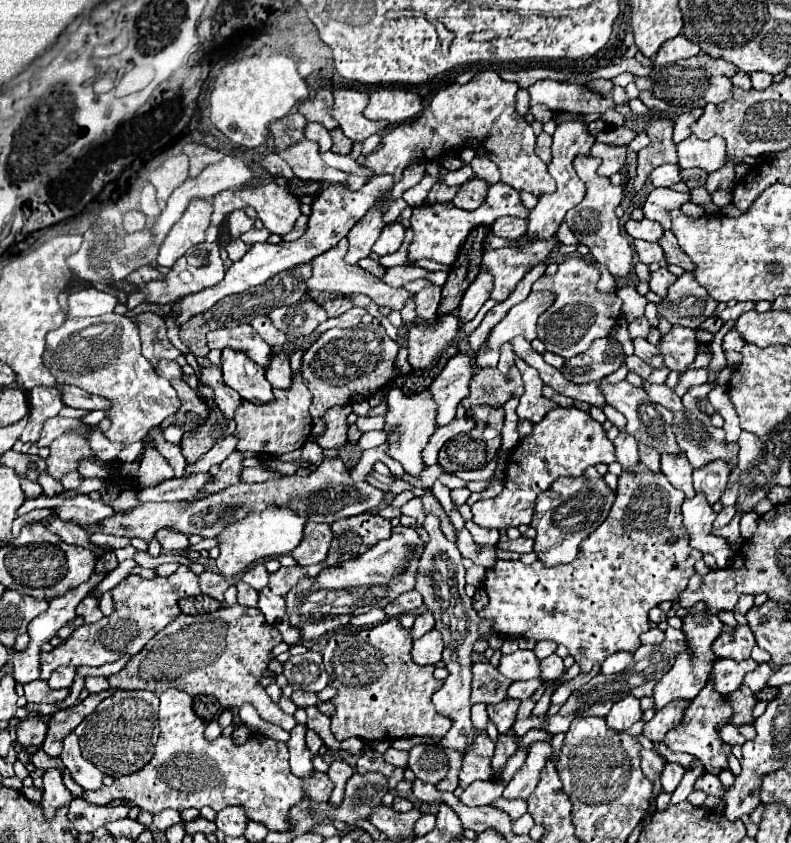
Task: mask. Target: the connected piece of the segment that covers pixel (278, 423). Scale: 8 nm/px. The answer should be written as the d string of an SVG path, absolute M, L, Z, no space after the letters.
M294 376L292 388L274 390L274 396L276 398L268 404L252 404L246 400L240 402L240 408L236 408L234 414L236 434L240 438L238 448L254 448L254 454L260 456L282 456L304 446L312 432L312 416L308 414L308 406L312 402L310 390L300 376Z

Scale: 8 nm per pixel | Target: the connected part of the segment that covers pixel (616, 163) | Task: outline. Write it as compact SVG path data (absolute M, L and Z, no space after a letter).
M596 142L592 146L592 152L590 152L594 158L600 158L602 164L598 168L600 176L606 176L610 178L612 174L620 172L622 166L624 166L624 160L626 160L626 146L622 148L616 148L616 146L608 146L608 144L600 144Z

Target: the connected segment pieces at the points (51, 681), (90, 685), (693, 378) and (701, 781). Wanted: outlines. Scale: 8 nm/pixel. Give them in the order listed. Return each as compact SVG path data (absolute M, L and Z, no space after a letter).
M56 668L56 672L52 672L52 676L48 678L48 686L58 690L58 688L70 688L72 680L74 680L76 670L74 668Z
M86 676L84 678L84 688L88 690L88 694L98 694L102 690L108 690L108 680L104 676Z
M694 368L694 370L688 370L688 372L684 372L684 374L680 376L678 386L674 388L674 392L676 392L678 396L682 396L682 394L686 394L692 386L696 386L696 384L706 384L706 382L708 382L708 368Z
M706 772L706 774L702 774L702 776L696 780L694 788L696 788L696 790L700 788L700 790L704 790L706 794L710 794L710 788L718 788L718 782L716 782L716 780L718 780L718 776L712 776L712 774Z

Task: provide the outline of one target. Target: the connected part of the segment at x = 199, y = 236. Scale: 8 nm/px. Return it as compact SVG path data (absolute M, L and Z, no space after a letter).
M192 200L182 218L172 226L166 240L160 246L156 262L172 268L172 264L194 244L204 242L204 232L210 224L212 206L206 200Z

